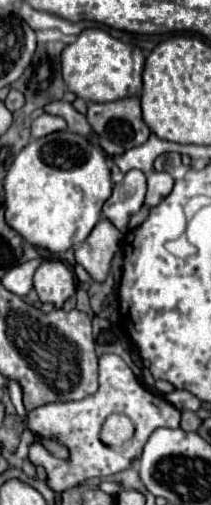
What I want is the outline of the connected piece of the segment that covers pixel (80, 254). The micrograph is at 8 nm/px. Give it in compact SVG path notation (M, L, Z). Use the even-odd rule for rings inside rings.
M100 220L90 236L74 250L76 262L92 276L94 282L104 282L110 274L110 262L120 250L122 232L116 230L108 220Z

